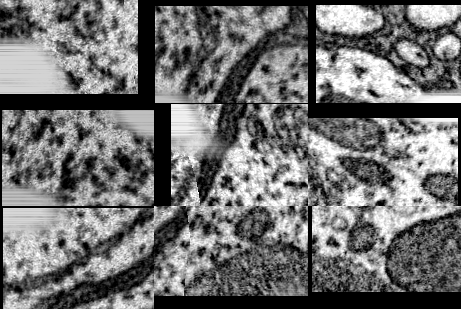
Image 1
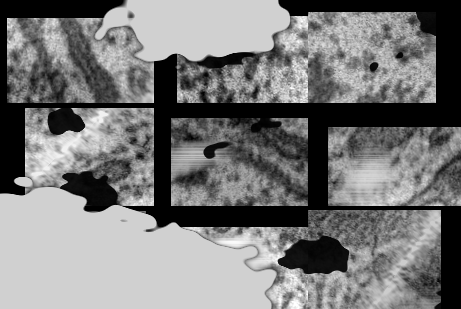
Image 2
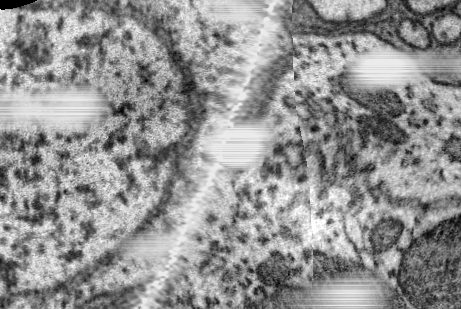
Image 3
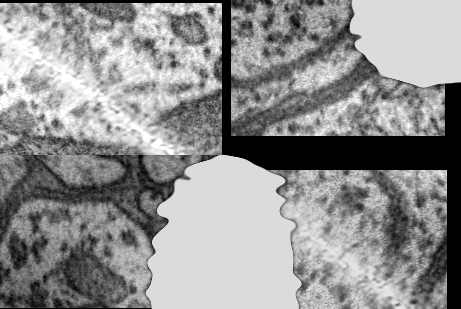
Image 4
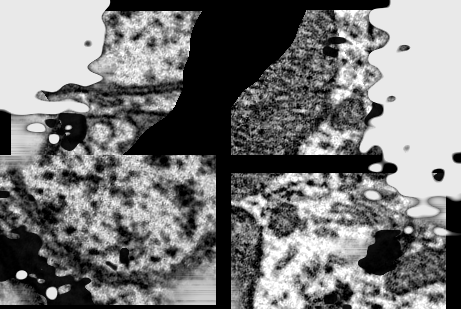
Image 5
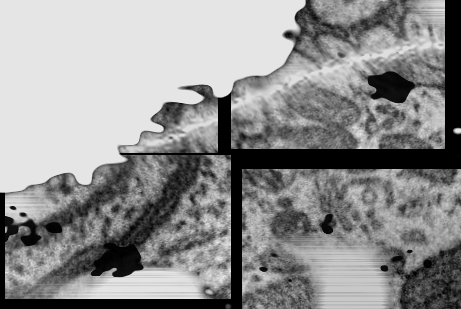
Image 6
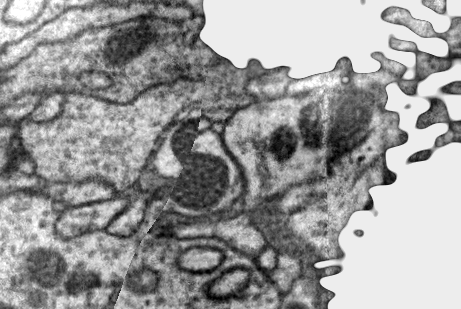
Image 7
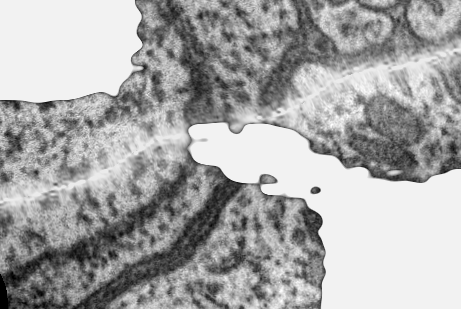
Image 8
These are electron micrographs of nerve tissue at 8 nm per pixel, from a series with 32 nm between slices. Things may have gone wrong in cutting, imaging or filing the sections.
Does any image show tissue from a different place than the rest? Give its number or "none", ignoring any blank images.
7

